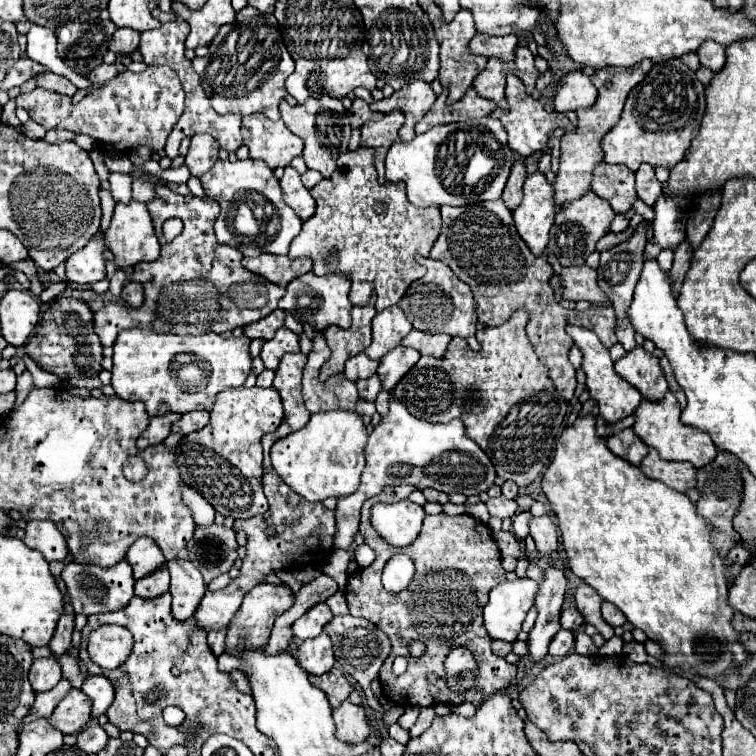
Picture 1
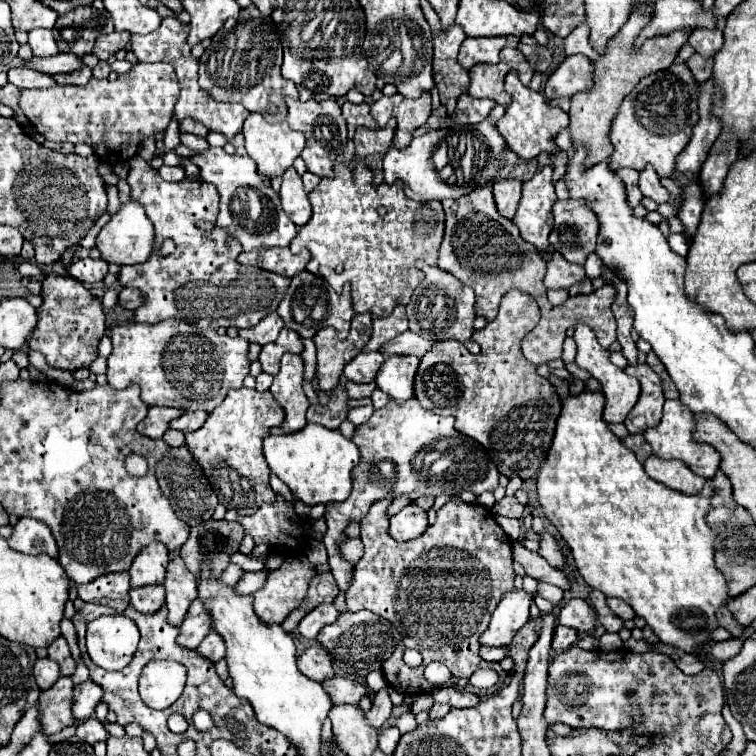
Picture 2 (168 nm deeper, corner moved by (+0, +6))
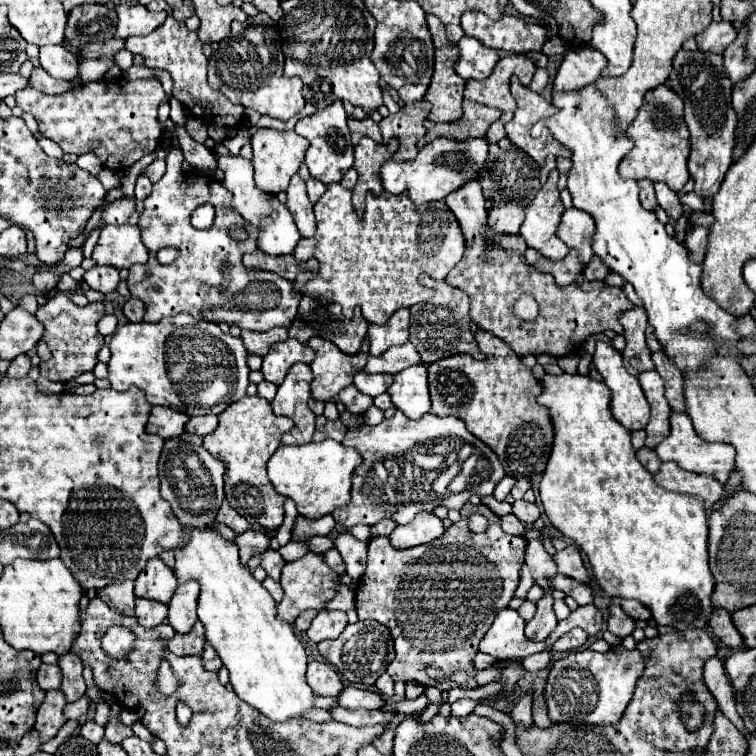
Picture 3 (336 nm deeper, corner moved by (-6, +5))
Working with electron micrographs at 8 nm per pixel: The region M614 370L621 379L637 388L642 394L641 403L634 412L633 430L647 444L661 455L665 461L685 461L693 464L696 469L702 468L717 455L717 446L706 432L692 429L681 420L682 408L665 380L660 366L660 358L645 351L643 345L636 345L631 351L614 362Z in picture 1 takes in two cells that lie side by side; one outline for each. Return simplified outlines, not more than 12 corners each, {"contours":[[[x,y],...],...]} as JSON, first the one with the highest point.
{"contours":[[[636,345],[614,370],[648,400],[661,400],[668,382],[660,358]],[[671,390],[644,397],[633,430],[665,461],[702,468],[717,455],[706,432],[681,420]]]}

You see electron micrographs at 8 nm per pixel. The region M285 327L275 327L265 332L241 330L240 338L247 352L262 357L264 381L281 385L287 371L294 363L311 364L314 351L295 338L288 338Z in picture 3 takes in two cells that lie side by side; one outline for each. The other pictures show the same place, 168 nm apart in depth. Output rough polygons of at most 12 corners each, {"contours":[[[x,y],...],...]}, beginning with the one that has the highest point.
{"contours":[[[285,327],[241,330],[248,353],[263,357],[288,339]],[[295,338],[274,343],[262,357],[264,381],[279,386],[294,363],[311,364],[309,345]]]}

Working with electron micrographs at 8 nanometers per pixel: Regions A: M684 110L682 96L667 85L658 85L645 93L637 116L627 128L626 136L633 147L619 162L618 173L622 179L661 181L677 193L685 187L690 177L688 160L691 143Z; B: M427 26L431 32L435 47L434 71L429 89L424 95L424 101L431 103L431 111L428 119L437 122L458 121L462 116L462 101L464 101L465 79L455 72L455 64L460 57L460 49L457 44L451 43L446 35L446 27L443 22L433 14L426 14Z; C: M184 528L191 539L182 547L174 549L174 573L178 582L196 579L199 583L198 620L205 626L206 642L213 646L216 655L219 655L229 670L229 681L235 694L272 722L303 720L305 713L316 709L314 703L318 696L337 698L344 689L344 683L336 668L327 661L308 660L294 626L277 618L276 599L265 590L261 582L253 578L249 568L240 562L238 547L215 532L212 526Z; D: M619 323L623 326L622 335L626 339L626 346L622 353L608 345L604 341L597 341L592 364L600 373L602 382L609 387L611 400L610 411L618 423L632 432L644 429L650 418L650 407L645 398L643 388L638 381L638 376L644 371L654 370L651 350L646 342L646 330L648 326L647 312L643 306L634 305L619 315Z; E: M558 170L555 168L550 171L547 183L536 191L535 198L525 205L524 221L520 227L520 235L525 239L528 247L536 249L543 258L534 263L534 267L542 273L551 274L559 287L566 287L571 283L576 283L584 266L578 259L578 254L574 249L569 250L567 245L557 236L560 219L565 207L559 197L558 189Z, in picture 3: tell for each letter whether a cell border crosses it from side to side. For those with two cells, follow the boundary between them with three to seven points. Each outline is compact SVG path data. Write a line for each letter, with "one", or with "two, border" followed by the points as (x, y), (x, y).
A: one
B: one
C: two, border (309, 661), (305, 670), (306, 682), (317, 696)
D: two, border (621, 353), (623, 366), (637, 376)
E: two, border (569, 250), (560, 258), (543, 258)

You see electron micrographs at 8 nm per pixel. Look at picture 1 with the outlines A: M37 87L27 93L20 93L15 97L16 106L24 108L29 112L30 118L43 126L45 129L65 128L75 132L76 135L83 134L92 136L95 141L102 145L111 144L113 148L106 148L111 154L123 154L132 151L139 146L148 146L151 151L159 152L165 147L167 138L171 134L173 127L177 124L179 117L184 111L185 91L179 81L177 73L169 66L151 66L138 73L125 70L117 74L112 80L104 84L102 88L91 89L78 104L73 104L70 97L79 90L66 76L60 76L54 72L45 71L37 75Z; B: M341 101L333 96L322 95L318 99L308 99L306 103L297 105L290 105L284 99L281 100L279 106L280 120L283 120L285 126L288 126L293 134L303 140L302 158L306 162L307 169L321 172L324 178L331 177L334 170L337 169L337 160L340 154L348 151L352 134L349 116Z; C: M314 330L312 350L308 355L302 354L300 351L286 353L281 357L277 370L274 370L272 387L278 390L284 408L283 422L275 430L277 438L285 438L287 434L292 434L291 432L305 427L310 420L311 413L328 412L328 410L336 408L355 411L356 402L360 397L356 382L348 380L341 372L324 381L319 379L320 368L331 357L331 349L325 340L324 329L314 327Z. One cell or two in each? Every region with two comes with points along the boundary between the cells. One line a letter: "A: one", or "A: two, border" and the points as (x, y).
A: two, border (38, 87), (54, 91), (70, 96)
B: one
C: two, border (308, 355), (302, 367), (301, 396), (304, 406), (310, 413)

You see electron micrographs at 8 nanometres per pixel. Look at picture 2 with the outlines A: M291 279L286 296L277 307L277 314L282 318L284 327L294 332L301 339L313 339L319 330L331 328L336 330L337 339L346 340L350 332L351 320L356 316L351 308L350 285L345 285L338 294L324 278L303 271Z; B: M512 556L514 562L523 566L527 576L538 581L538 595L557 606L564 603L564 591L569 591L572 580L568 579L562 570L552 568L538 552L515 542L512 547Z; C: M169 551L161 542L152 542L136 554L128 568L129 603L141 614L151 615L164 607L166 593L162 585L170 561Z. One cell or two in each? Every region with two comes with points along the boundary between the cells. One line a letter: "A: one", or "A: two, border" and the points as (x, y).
A: one
B: two, border (538, 581), (542, 580), (546, 583), (557, 585), (563, 591)
C: two, border (161, 585), (143, 585), (130, 589)

